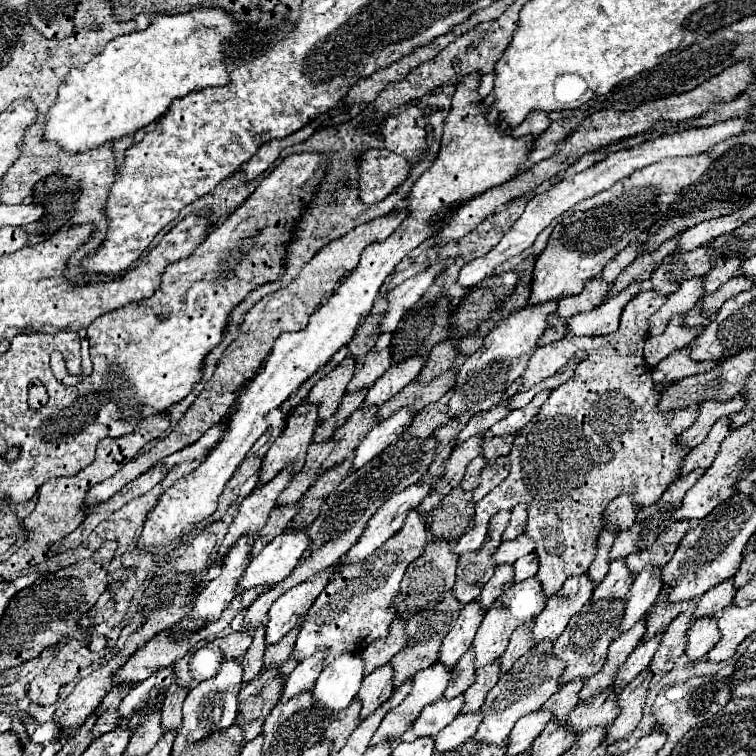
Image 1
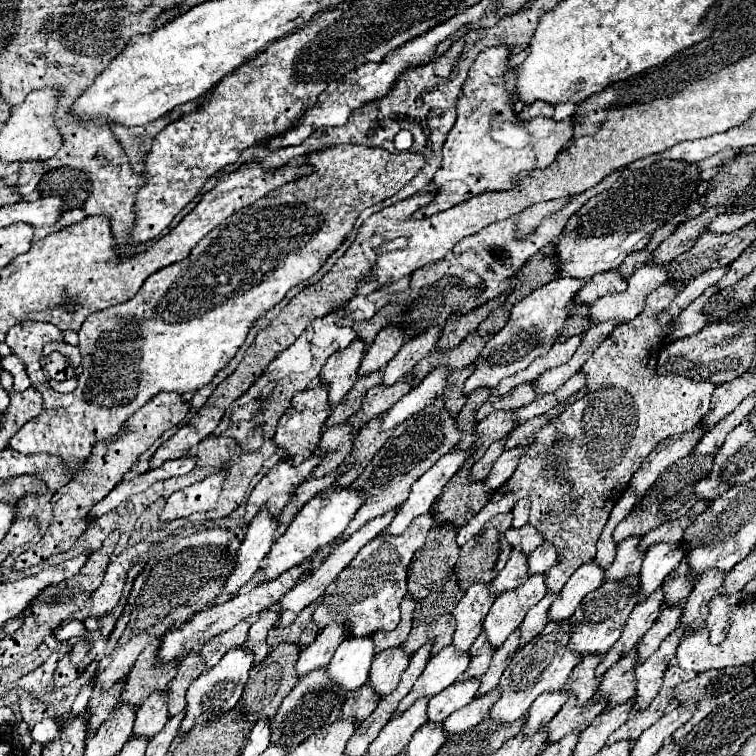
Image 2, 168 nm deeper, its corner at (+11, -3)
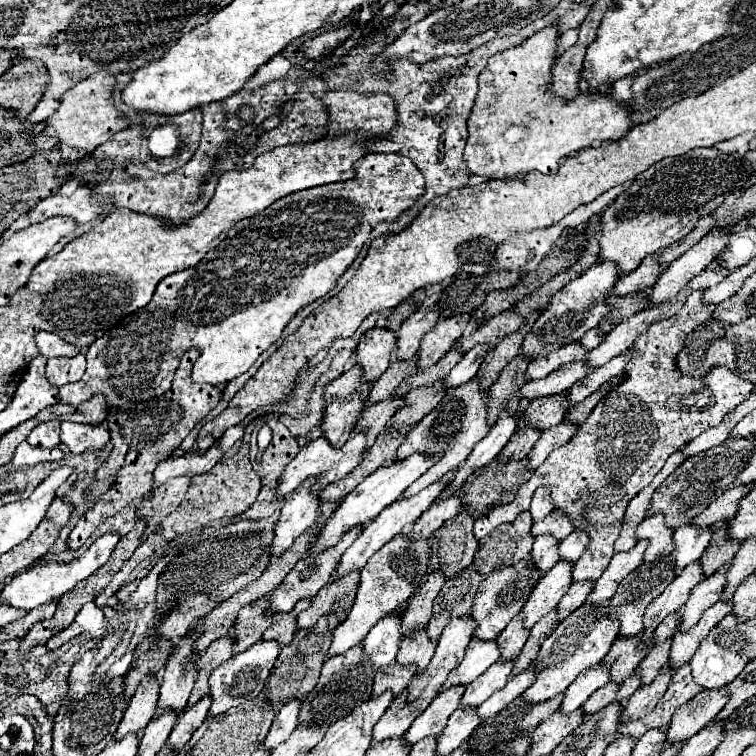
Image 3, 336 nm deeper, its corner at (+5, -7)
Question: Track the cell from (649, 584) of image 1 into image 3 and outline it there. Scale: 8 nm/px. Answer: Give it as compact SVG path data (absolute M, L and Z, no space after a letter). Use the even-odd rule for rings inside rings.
M693 521L685 523L683 527L677 527L675 529L675 553L673 553L677 569L683 569L689 563L697 561L707 549L711 535L713 535L711 527L697 527Z

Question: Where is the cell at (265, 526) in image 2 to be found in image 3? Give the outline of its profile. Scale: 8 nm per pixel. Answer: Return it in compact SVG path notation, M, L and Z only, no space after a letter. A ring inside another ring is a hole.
M309 477L283 501L283 509L275 525L275 539L271 545L271 553L275 553L275 557L287 551L293 541L315 523L317 511L321 507L319 491L311 491L315 481L317 477Z

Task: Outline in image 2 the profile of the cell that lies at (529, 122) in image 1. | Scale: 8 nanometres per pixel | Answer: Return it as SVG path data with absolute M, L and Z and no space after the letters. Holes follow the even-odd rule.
M535 101L535 103L527 105L527 107L523 107L523 111L519 113L519 117L521 117L523 121L535 119L535 117L539 117L539 115L543 115L543 117L551 117L551 115L553 115L553 105L545 103L545 101Z

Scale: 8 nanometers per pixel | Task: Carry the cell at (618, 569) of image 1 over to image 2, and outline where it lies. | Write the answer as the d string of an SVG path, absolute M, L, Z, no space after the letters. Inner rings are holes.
M629 539L617 545L615 561L605 569L605 583L607 581L621 581L625 577L635 577L641 569L641 557L643 553L637 551L639 539Z

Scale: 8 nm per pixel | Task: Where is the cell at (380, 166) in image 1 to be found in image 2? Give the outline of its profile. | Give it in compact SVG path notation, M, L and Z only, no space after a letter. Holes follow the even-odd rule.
M363 145L321 147L313 153L307 153L305 159L307 165L313 167L313 173L289 181L273 189L273 193L257 199L253 205L233 213L207 237L203 237L187 259L153 273L133 299L113 305L105 311L97 311L85 319L83 327L79 329L83 373L81 385L77 385L73 393L63 395L53 391L39 363L45 343L53 341L53 325L23 321L11 327L5 343L11 347L13 355L27 357L25 369L31 385L43 395L43 411L35 419L27 421L9 439L9 447L25 455L49 453L59 457L65 471L77 475L85 467L93 443L115 437L121 425L157 393L165 391L185 395L207 385L243 345L249 325L269 307L279 303L291 287L303 279L309 279L321 267L327 255L331 255L349 235L355 219L365 207L395 195L425 163L423 153L407 151L395 155L385 149Z

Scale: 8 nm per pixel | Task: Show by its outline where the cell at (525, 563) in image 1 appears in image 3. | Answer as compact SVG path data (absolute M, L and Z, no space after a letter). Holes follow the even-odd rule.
M575 529L569 537L565 537L561 541L559 555L561 555L561 559L567 559L567 561L575 563L583 555L587 545L589 545L589 535L583 533L583 529Z

